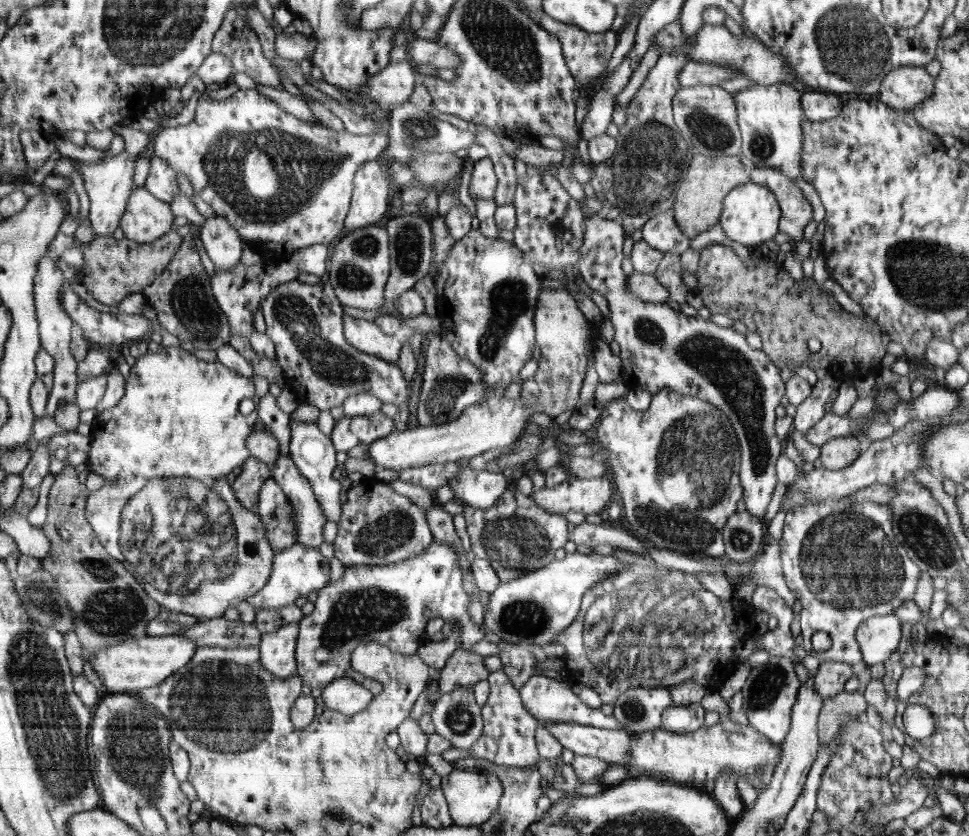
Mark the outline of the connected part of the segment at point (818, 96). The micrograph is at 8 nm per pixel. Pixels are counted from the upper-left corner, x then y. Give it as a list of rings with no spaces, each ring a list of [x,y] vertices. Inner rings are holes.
[[[809,90],[801,96],[805,119],[814,122],[828,121],[840,114],[842,102],[834,95]]]

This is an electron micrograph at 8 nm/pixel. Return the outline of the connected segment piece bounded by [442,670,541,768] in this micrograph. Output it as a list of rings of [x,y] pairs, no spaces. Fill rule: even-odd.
[[[496,670],[496,672],[492,672],[489,675],[489,678],[487,680],[488,680],[488,683],[490,684],[490,696],[488,697],[486,704],[484,704],[484,706],[482,706],[482,708],[481,708],[481,715],[483,717],[483,731],[482,731],[482,734],[480,735],[480,738],[478,738],[478,740],[476,740],[476,742],[474,742],[474,744],[468,750],[454,749],[454,748],[452,748],[450,750],[445,750],[442,753],[444,760],[446,760],[446,761],[449,760],[452,763],[453,761],[456,761],[458,759],[464,759],[466,757],[466,753],[470,752],[471,755],[467,755],[467,756],[485,759],[486,761],[490,761],[491,763],[496,764],[497,766],[522,767],[522,768],[534,767],[534,765],[536,765],[536,763],[540,763],[540,758],[541,758],[539,756],[537,744],[535,743],[535,732],[536,732],[537,727],[539,726],[538,720],[536,720],[534,717],[532,717],[532,716],[530,716],[530,714],[528,714],[528,710],[526,710],[526,708],[524,708],[524,704],[522,704],[522,700],[520,700],[519,690],[516,690],[516,688],[514,688],[514,686],[512,686],[510,680],[508,680],[508,678],[505,676],[505,674],[504,674],[504,672],[502,672],[502,670]]]

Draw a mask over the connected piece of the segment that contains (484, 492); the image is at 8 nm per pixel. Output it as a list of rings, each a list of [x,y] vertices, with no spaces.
[[[464,467],[459,475],[449,482],[455,498],[464,505],[474,508],[490,508],[498,497],[509,489],[508,480],[503,473],[474,470]]]

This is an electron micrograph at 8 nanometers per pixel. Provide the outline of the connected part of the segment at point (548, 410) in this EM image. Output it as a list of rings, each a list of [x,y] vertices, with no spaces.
[[[543,290],[540,294],[536,305],[536,344],[541,348],[541,357],[534,376],[521,379],[520,396],[523,402],[535,406],[535,410],[546,413],[551,419],[579,404],[579,394],[592,361],[588,321],[568,291]]]

